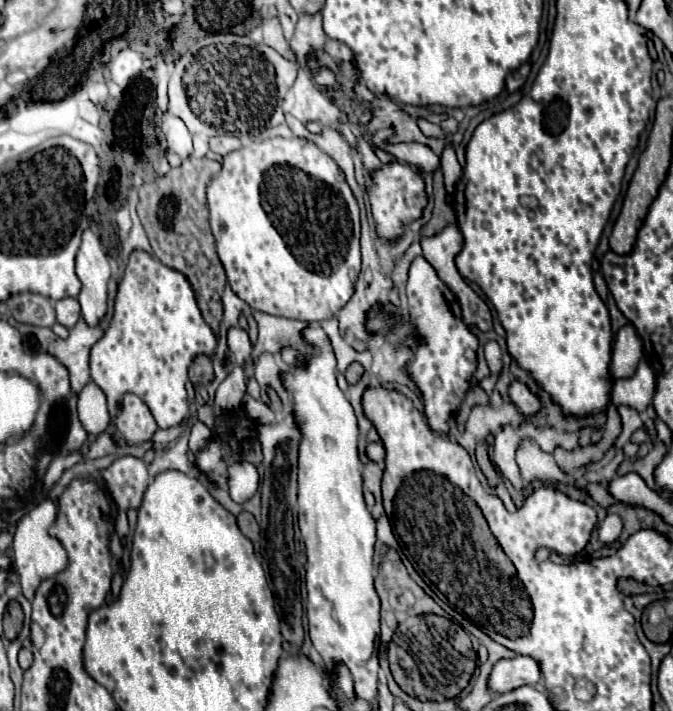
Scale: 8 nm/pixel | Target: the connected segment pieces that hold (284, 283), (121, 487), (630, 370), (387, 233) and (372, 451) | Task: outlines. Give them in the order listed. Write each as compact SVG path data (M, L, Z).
M271 138L223 156L223 170L207 186L211 230L229 286L253 310L321 322L351 298L359 268L359 206L339 166L305 138Z
M133 456L117 458L105 469L102 479L121 510L129 510L129 508L137 510L149 486L149 474L145 462Z
M625 324L615 336L615 346L613 346L613 356L611 356L613 378L633 376L641 356L643 356L641 338L631 324Z
M397 160L389 162L389 164L381 164L381 168L377 168L369 174L367 194L369 194L371 214L375 220L375 234L387 244L397 242L403 236L405 226L409 226L417 218L421 218L421 214L427 206L423 172L417 166L401 164Z
M371 442L371 444L367 444L367 456L369 456L373 462L377 462L379 466L383 466L383 460L385 460L385 448L383 448L383 444L381 444L381 442Z

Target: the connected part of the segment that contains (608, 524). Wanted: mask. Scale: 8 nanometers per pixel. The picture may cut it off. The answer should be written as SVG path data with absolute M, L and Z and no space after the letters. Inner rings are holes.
M607 514L607 518L601 522L601 526L598 527L598 538L602 544L608 545L621 534L621 518L617 514Z

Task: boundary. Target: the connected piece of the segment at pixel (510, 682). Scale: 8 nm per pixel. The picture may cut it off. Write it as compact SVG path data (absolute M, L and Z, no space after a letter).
M515 656L511 660L499 660L489 674L489 690L503 694L525 684L535 684L541 678L539 664L529 656Z

